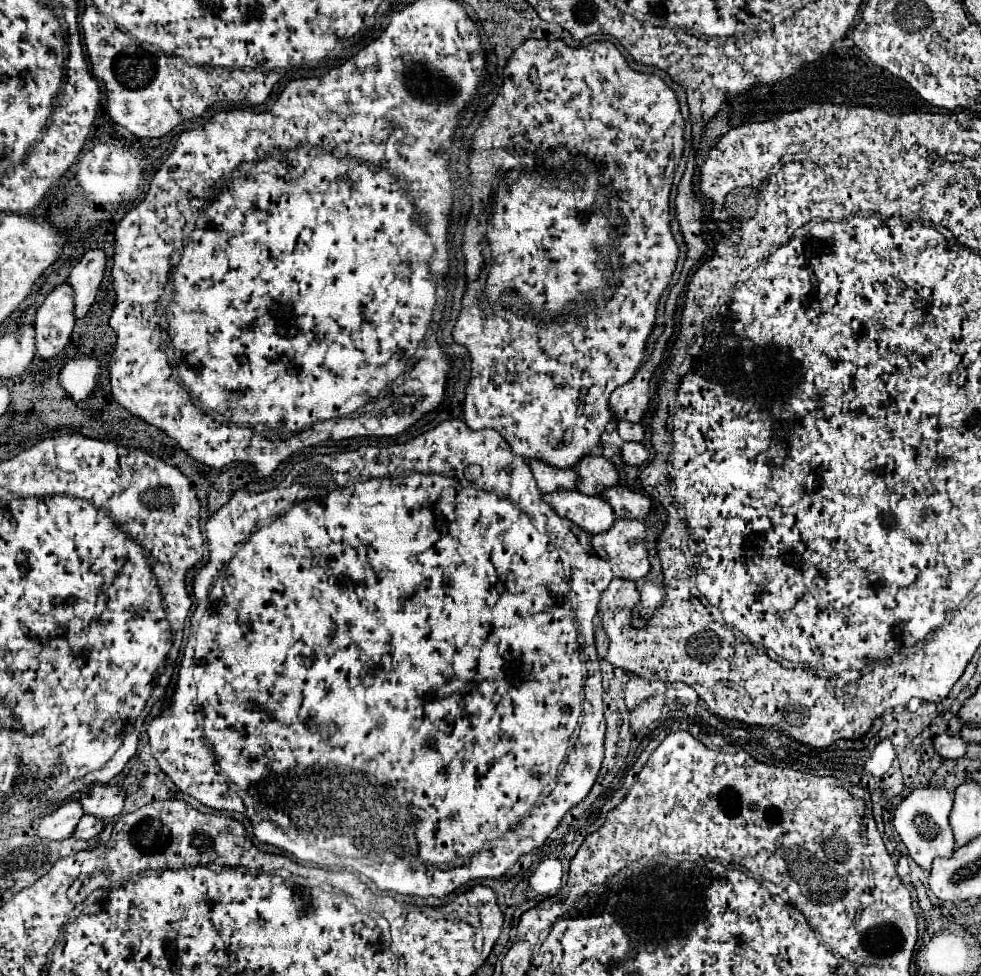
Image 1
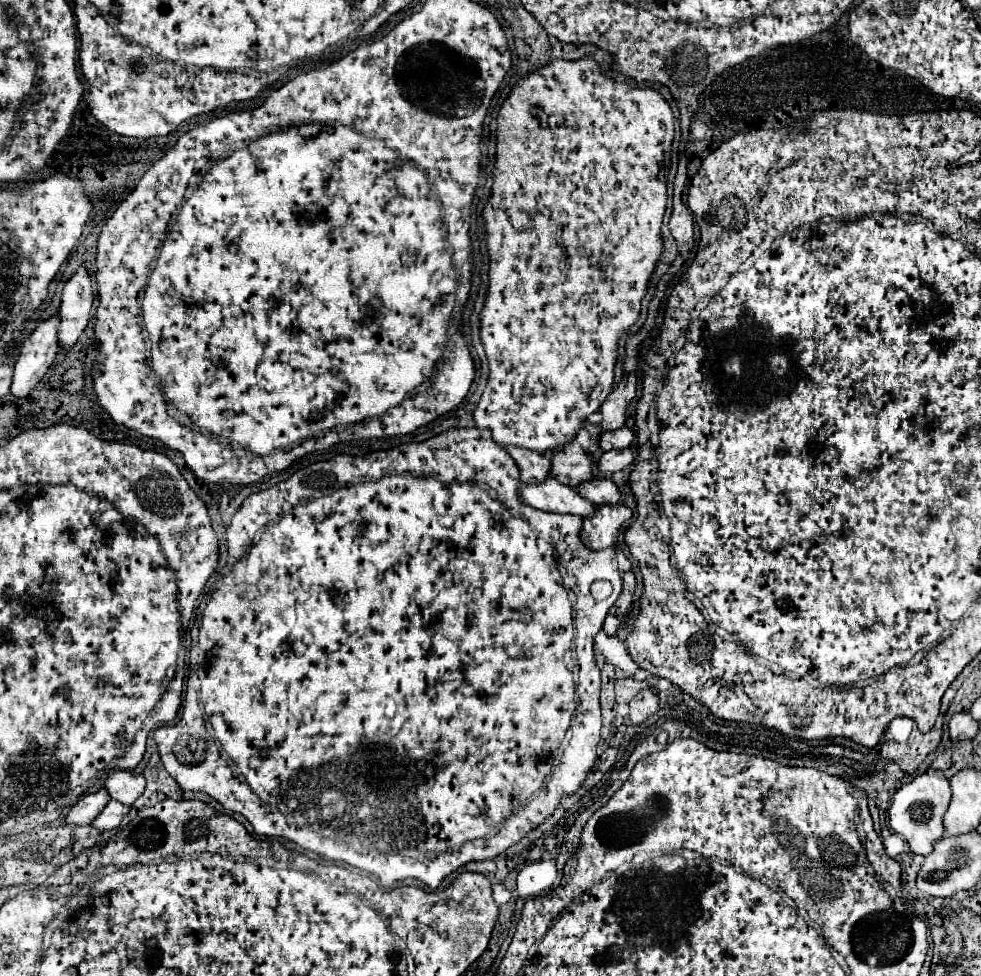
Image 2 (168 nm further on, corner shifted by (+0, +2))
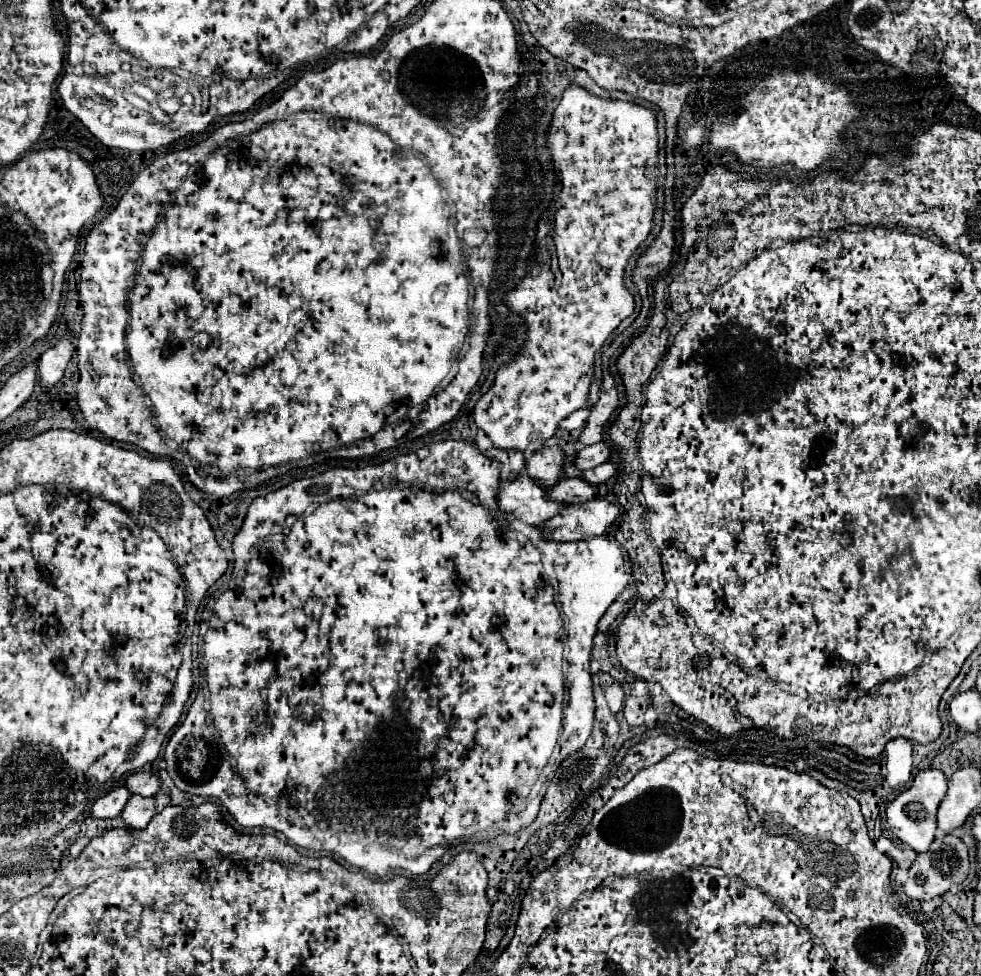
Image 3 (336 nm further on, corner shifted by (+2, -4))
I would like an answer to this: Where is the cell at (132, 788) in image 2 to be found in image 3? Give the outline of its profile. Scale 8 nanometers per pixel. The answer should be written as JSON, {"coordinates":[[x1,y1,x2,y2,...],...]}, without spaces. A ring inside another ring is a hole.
{"coordinates":[[141,770,141,772,135,772,135,774,129,774,129,776,127,776,125,788,127,788,131,794,153,796,153,794,159,790,159,780,157,780,157,774,155,774,155,772]]}

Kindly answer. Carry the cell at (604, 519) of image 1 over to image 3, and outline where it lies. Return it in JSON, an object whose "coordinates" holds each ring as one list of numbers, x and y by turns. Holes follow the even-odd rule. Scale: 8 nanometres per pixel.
{"coordinates":[[525,472,519,480,503,484,497,496,499,508,507,514,513,514,525,524,543,524,561,512,563,504,547,498,547,490,535,484]]}

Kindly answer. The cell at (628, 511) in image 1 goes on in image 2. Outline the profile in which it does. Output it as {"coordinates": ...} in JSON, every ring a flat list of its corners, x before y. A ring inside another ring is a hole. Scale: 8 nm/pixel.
{"coordinates":[[593,478,589,482,583,482,575,490,579,490,579,494,585,496,595,506,601,506,601,504,619,504,621,502,621,492,613,484,613,480,609,480,609,478]]}

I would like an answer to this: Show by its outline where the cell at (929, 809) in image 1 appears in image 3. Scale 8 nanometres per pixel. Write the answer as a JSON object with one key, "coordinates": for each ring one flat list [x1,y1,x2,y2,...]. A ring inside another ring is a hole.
{"coordinates":[[919,770,917,776,913,778,913,786,905,792,901,792,895,800,891,800,887,804,887,824,891,828,891,832,905,842,907,846,911,846,917,854,927,852,931,842,935,840,937,834,937,810,941,800,947,794,947,778,941,770]]}

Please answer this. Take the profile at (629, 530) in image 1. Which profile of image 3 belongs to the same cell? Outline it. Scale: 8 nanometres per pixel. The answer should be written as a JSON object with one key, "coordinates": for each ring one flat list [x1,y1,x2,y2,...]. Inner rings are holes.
{"coordinates":[[595,498,583,504,563,506,559,516,553,516,547,524,541,524,545,538,561,542,579,542,595,536,609,534,611,526,621,518,621,508,603,498]]}

